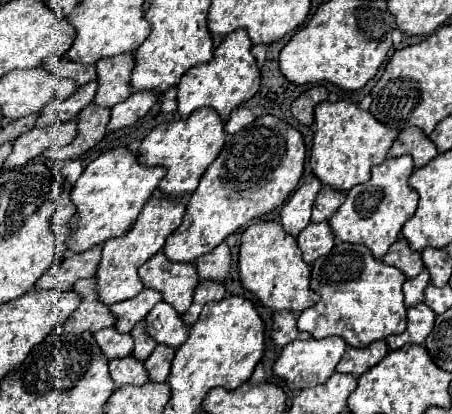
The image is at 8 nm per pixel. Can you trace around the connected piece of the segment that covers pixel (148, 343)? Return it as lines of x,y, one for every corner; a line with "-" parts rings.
139,322
135,324
135,328
131,330
131,336
133,336
133,342
135,342
135,348
133,348
133,356
137,360
147,360
147,356
153,352
153,348
157,346
153,340
147,340
147,336
143,336
143,328
145,328
145,322

